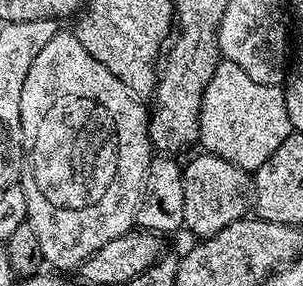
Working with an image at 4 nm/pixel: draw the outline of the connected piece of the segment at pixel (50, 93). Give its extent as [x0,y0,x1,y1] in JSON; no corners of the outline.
[20,30,152,270]

